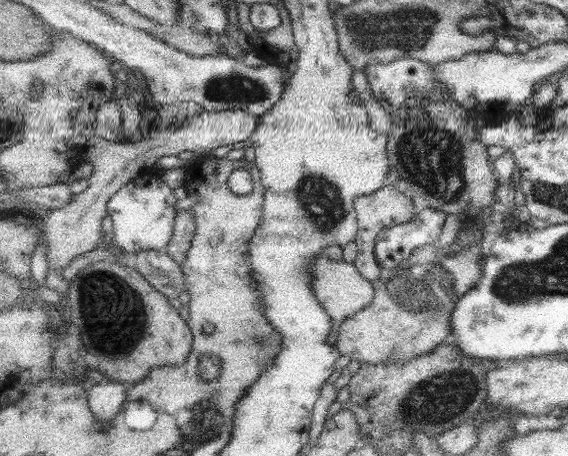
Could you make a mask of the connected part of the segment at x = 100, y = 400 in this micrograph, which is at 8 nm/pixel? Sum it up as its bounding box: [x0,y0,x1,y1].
[87,379,129,426]

